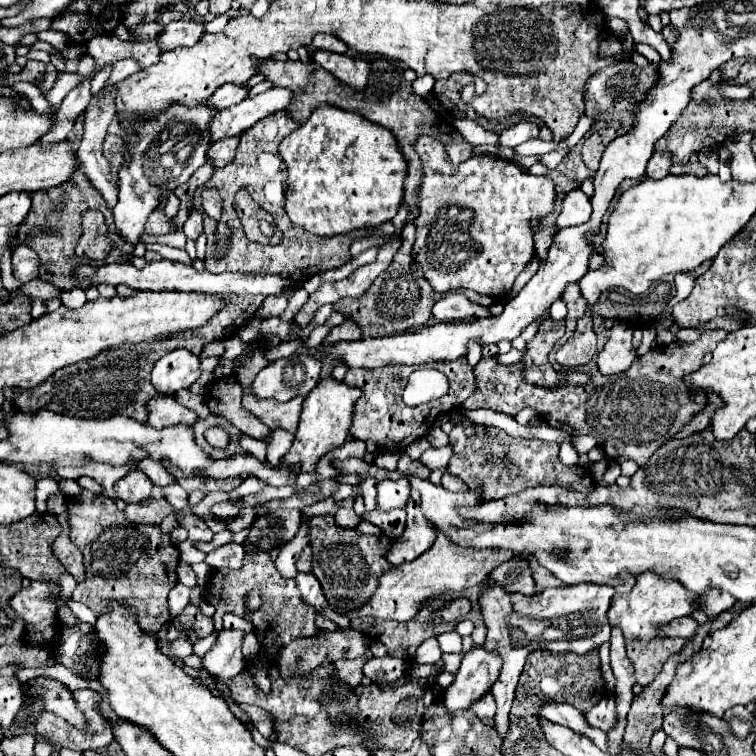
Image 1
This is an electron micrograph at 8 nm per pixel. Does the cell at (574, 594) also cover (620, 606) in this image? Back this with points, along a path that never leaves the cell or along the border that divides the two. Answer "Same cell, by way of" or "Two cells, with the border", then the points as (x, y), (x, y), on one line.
Two cells, with the border (612, 628), (607, 615), (611, 601), (617, 595), (628, 595), (628, 592), (631, 592), (632, 588), (636, 585), (637, 577)

